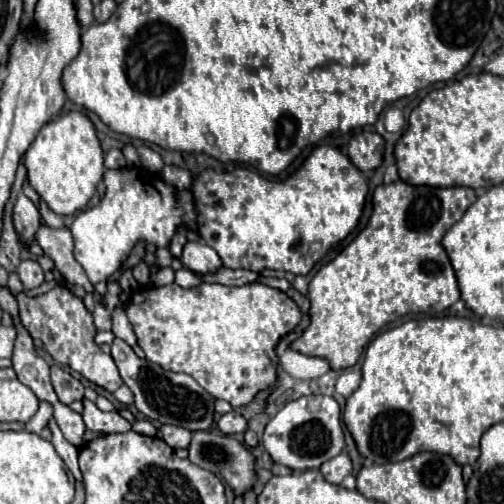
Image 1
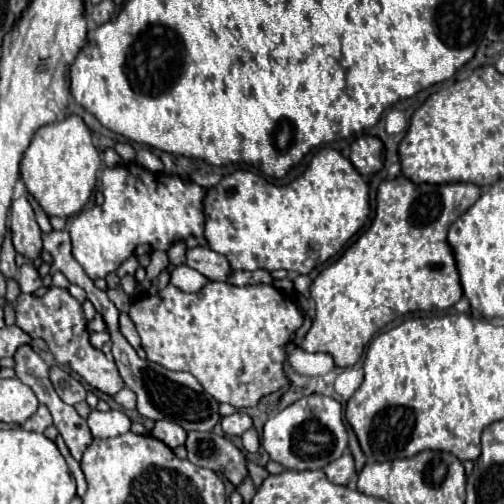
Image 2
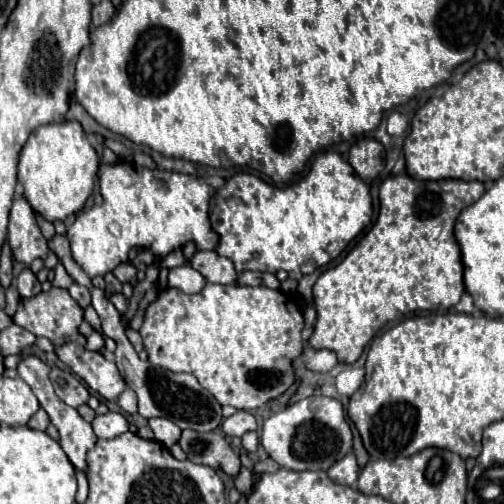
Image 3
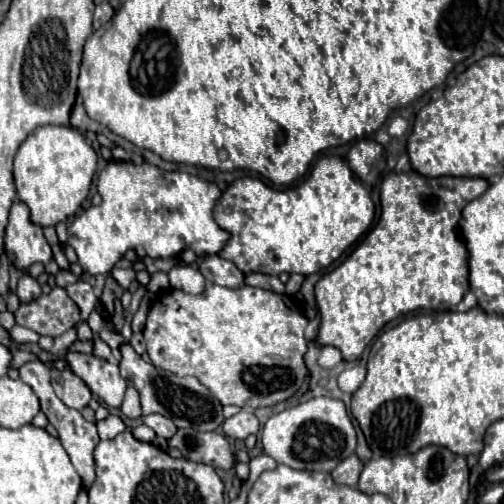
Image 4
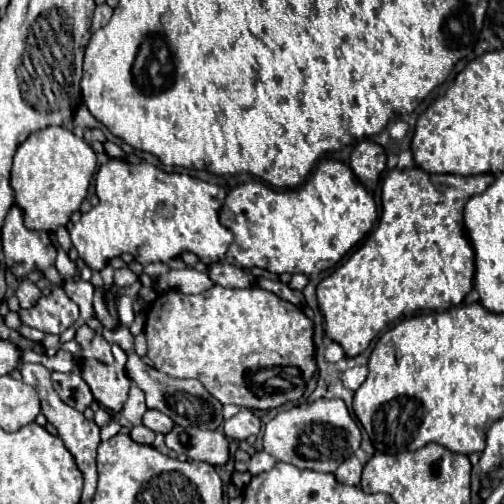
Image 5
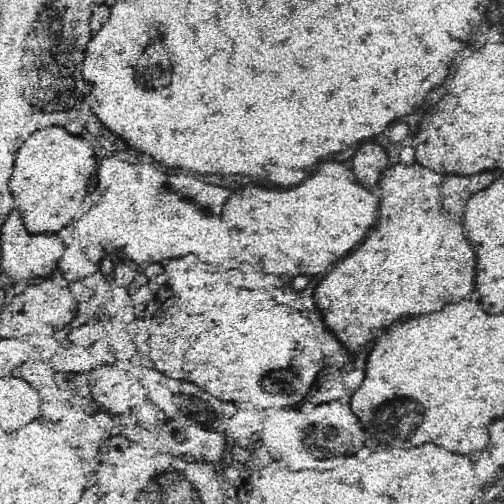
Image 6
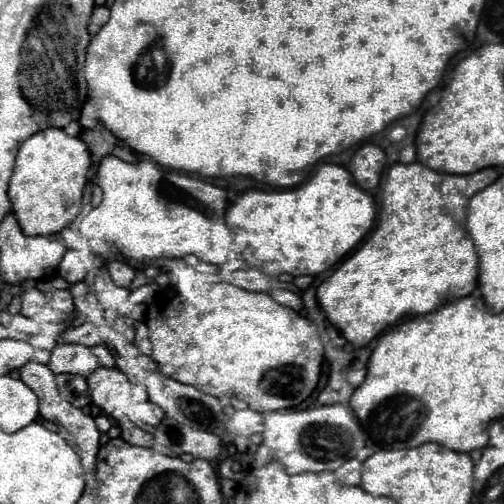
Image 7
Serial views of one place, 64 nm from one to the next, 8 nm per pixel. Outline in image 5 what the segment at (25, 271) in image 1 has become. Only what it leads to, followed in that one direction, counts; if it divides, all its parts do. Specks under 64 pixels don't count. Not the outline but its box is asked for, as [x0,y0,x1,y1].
[16,282,42,308]

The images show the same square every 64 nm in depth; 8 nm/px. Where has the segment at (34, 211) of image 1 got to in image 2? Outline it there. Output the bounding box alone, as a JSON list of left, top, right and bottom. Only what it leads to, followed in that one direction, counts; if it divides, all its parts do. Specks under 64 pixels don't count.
[10,196,42,260]

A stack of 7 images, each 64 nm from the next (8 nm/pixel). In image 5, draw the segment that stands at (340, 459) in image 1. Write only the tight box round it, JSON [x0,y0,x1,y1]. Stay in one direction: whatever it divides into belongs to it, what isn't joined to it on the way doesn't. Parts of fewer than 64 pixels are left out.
[334,456,362,486]

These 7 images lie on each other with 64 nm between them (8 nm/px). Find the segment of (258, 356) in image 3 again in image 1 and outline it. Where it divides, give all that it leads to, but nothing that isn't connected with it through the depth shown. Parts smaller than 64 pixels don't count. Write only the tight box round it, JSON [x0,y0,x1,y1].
[126,282,300,408]

